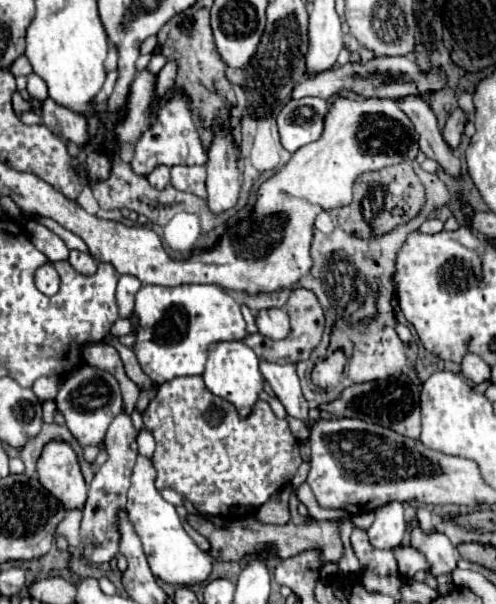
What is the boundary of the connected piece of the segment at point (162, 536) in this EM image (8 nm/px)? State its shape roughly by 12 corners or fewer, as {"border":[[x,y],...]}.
{"border":[[137,457],[127,517],[163,583],[207,581],[213,567]]}

